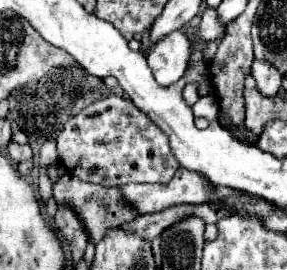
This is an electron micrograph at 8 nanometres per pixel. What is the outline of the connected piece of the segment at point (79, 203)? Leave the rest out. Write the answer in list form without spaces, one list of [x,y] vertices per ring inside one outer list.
[[[64,174],[54,184],[54,198],[56,198],[58,206],[68,206],[68,210],[72,210],[84,222],[84,228],[88,230],[88,236],[90,236],[90,240],[94,244],[100,242],[100,238],[104,238],[104,234],[112,226],[120,226],[122,222],[136,218],[136,214],[132,212],[132,208],[124,206],[126,200],[120,198],[120,192],[116,188],[104,188],[100,184],[80,182],[78,178],[72,178],[70,174]]]

